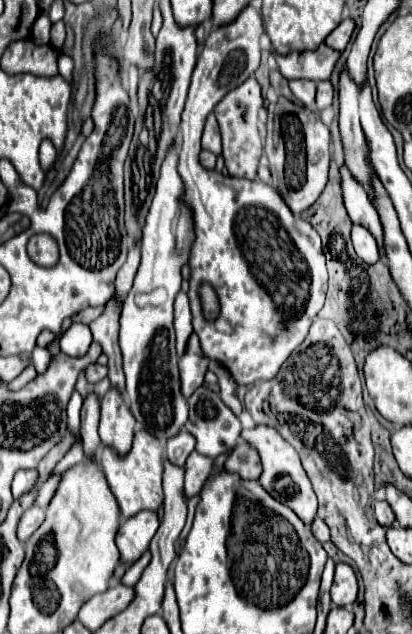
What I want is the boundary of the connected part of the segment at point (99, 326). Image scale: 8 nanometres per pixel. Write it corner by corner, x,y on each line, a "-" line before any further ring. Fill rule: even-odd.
115,298
109,300
109,304
105,304
105,312
89,324
93,340
97,344
101,344
103,352
109,356
109,380
111,384
125,394
125,374
123,374
123,366
121,366
121,350
119,350
119,304
115,302

